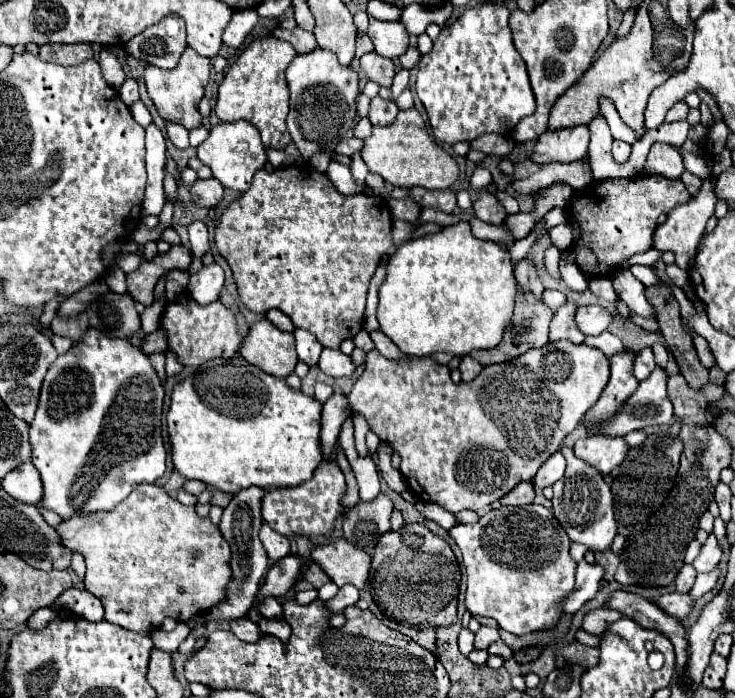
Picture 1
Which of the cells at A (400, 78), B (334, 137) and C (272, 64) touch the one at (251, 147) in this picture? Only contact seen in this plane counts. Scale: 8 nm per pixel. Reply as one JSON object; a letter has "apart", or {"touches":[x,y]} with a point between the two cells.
{"A":"apart","B":"apart","C":{"touches":[253,126]}}

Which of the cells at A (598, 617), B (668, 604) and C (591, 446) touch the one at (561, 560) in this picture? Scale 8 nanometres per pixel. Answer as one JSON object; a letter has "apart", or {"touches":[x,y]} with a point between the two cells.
{"A":"apart","B":"apart","C":"apart"}

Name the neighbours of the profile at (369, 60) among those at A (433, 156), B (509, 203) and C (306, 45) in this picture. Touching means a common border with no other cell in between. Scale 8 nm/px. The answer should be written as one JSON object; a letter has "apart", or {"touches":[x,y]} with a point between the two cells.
{"A":"apart","B":"apart","C":"apart"}

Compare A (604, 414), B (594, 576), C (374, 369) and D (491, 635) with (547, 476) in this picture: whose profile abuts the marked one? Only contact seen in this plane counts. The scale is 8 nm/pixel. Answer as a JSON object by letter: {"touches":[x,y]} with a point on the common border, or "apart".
{"A":"apart","B":"apart","C":{"touches":[543,462]},"D":"apart"}

